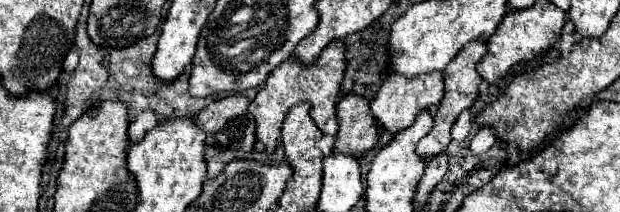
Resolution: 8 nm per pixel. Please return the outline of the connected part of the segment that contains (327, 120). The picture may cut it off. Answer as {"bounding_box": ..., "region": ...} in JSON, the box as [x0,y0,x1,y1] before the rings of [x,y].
{"bounding_box":[248,42,344,158],"region":[[[332,42],[330,46],[326,46],[322,50],[322,54],[318,56],[314,66],[298,66],[298,62],[282,62],[274,72],[270,72],[264,88],[258,90],[256,98],[250,102],[248,112],[254,116],[256,120],[256,142],[260,142],[264,146],[264,154],[266,158],[274,154],[278,142],[280,142],[280,130],[282,130],[282,122],[288,114],[288,110],[300,102],[308,102],[310,108],[310,118],[314,120],[314,124],[322,130],[322,134],[326,136],[336,136],[338,130],[338,122],[336,122],[336,98],[340,94],[340,82],[344,76],[344,44],[342,42]]]}

